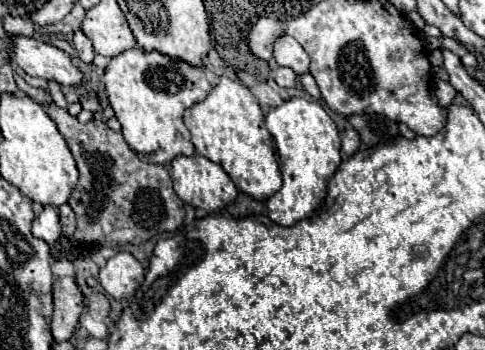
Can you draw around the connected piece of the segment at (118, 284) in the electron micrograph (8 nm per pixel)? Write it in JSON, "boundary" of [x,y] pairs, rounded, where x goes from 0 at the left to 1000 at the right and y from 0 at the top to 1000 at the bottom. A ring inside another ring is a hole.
{"boundary":[[[243,720],[223,743],[214,766],[206,766],[202,800],[227,846],[252,857],[276,840],[293,811],[297,760],[268,720]]]}

